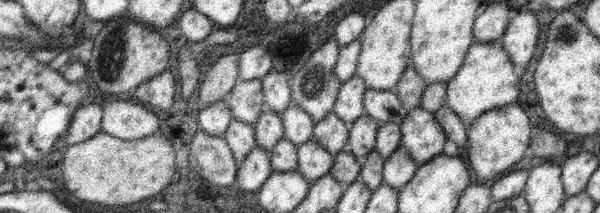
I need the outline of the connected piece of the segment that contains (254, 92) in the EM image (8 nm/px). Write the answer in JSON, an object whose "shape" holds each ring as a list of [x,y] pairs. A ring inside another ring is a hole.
{"shape":[[[240,80],[224,97],[224,102],[234,120],[256,126],[258,116],[264,111],[263,95],[259,80]]]}

